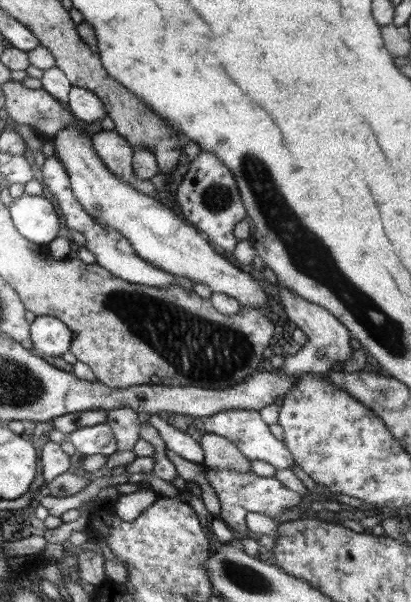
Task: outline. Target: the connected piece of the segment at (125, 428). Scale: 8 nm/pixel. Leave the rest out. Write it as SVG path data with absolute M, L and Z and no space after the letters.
M121 406L107 411L107 424L113 430L117 441L117 451L133 450L140 438L140 423L138 413L132 408Z

